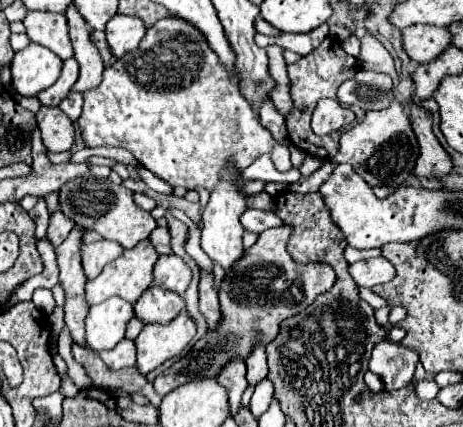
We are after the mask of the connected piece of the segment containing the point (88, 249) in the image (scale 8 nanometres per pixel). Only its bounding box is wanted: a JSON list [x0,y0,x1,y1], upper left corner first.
[81,239,125,279]

